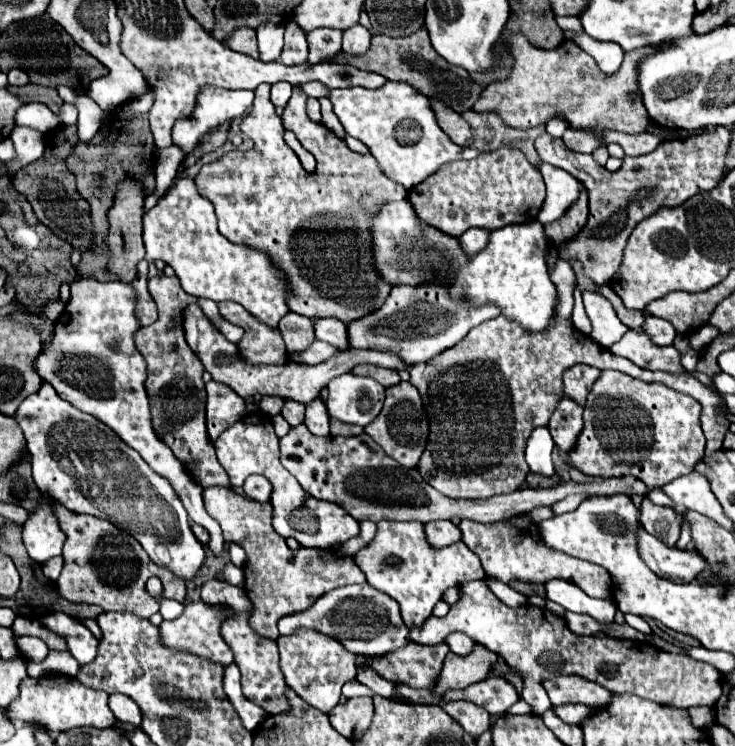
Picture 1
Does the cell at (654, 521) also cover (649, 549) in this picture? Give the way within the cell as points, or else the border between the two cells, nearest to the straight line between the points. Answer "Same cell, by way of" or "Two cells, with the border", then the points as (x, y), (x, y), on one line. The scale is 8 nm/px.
Two cells, with the border (641, 525), (652, 536), (655, 536), (656, 538), (658, 538), (658, 540), (664, 542), (666, 546), (676, 547)

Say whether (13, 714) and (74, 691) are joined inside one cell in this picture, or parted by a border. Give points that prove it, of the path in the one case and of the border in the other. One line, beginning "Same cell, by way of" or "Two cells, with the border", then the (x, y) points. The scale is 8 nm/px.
Same cell, by way of (48, 713)

